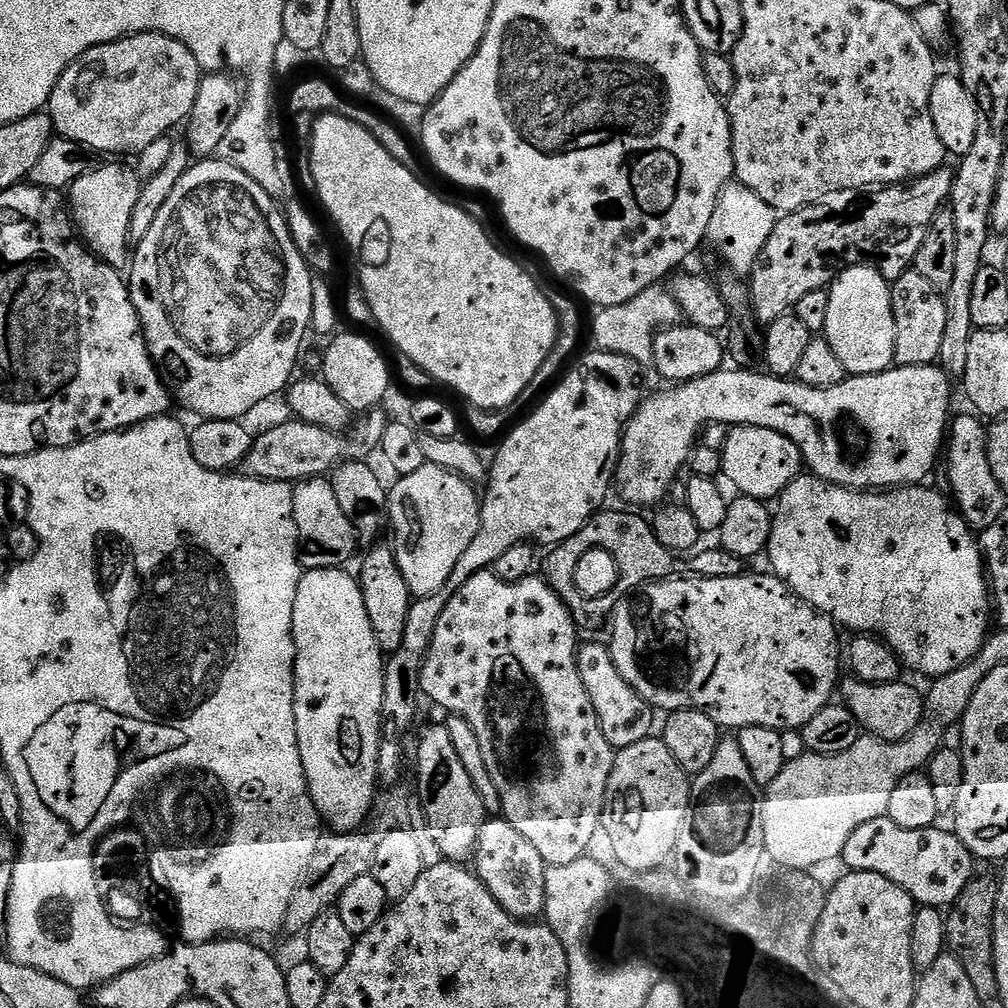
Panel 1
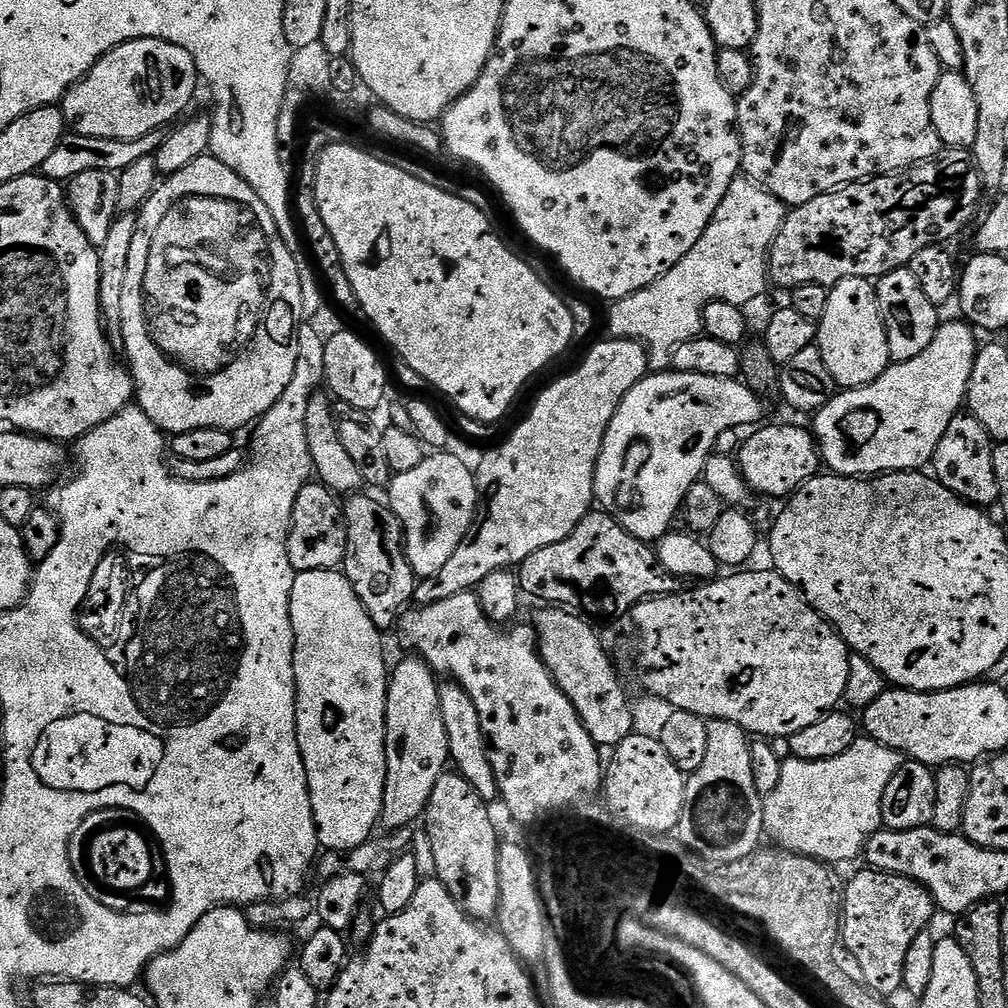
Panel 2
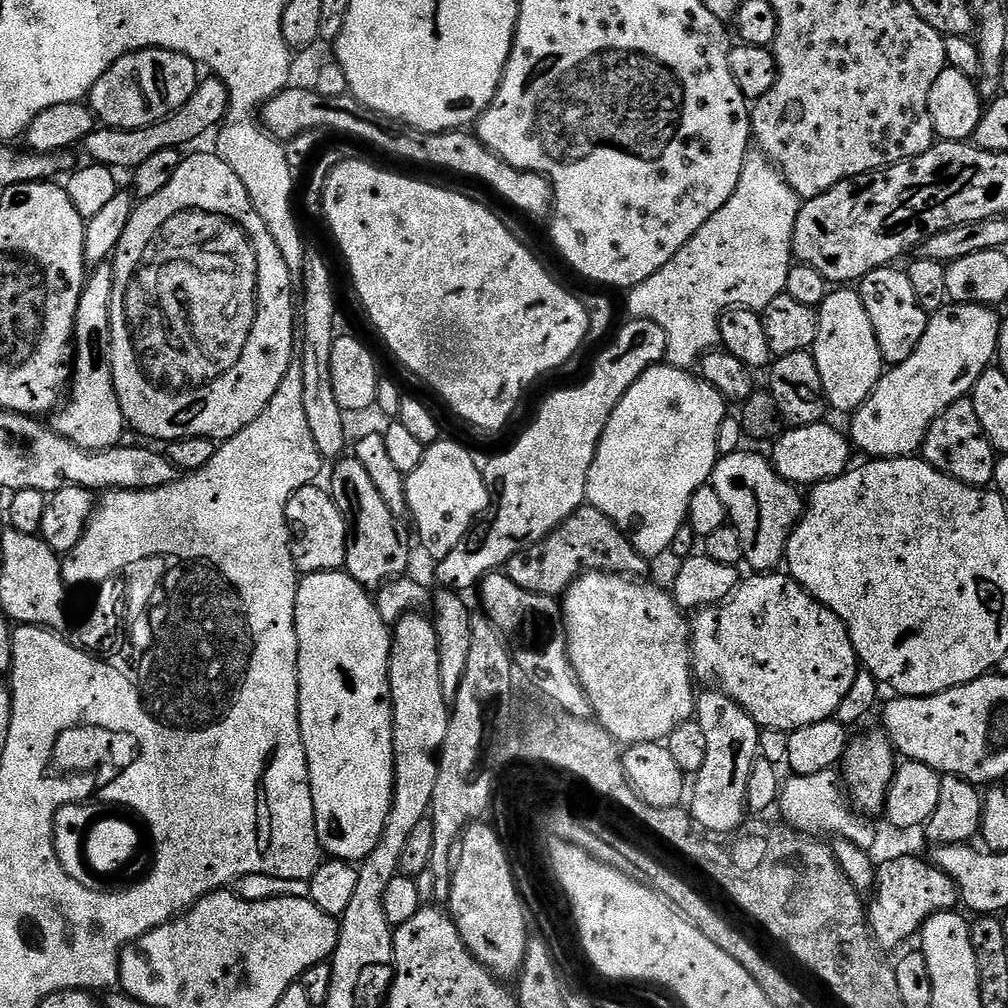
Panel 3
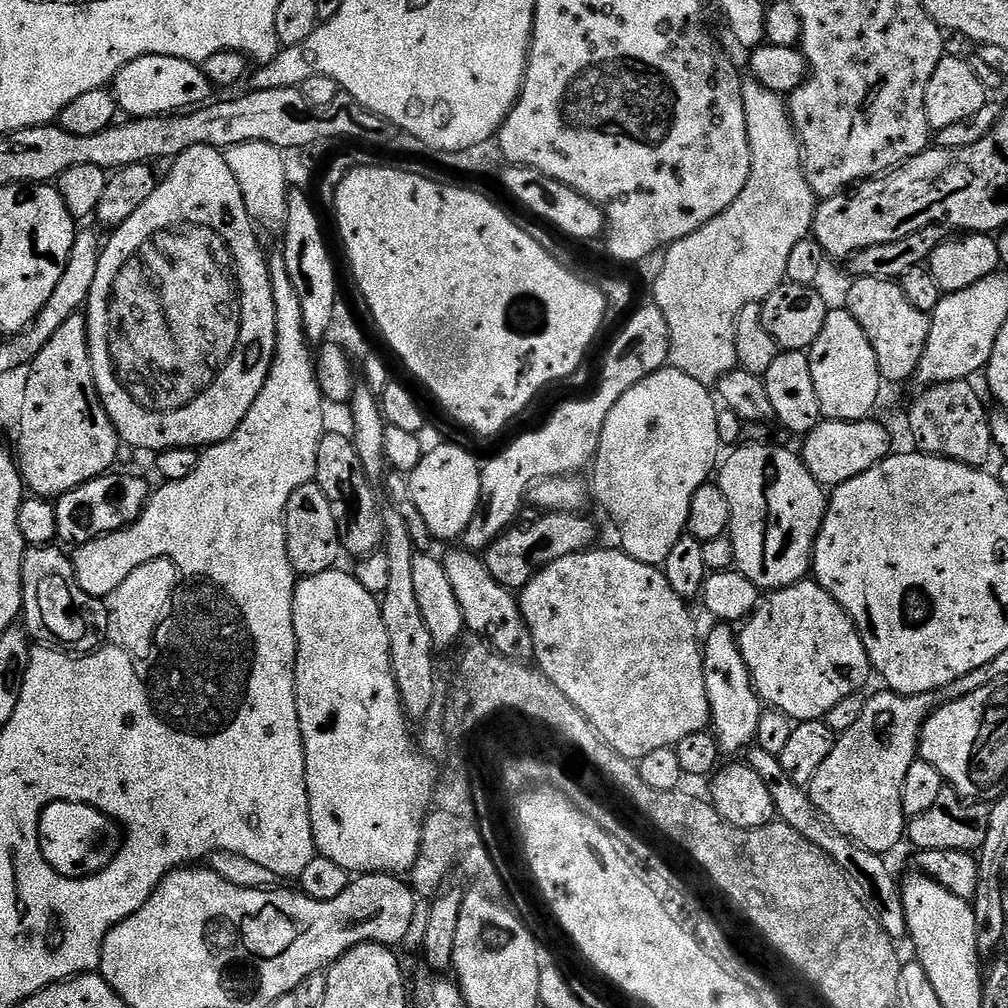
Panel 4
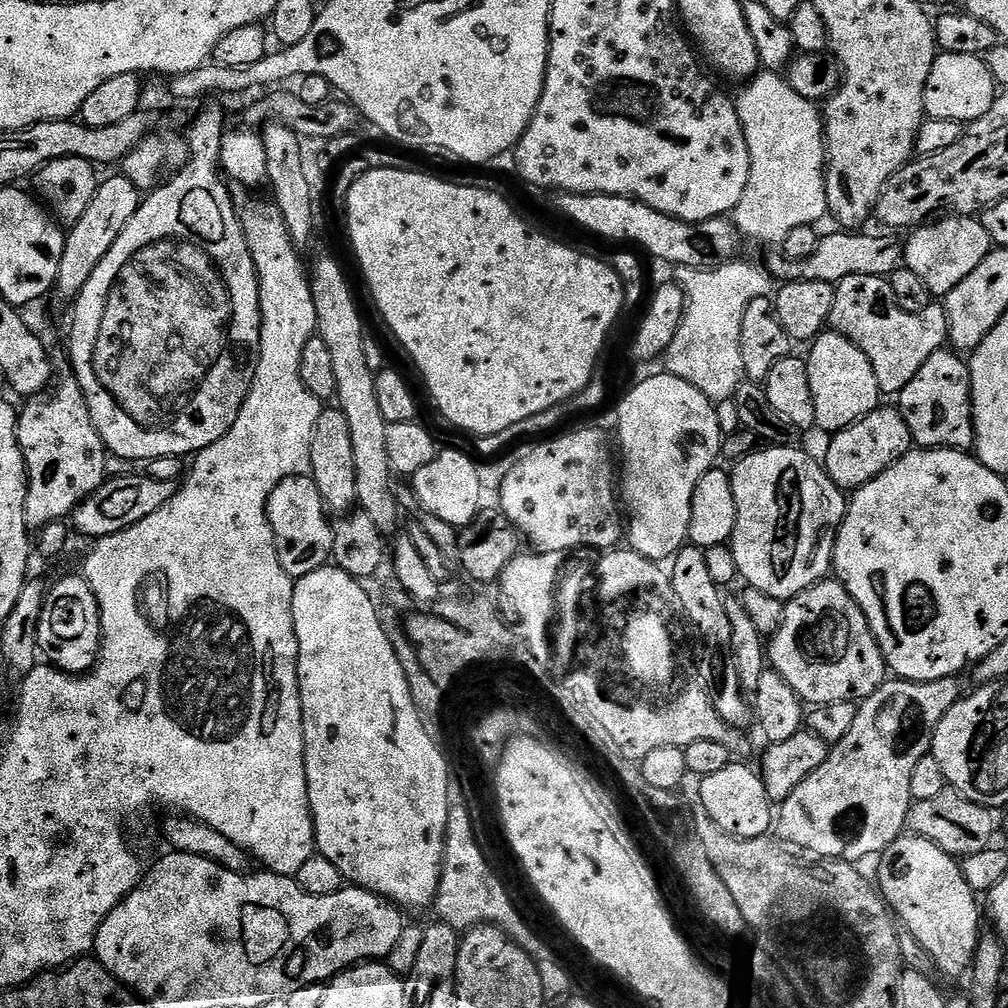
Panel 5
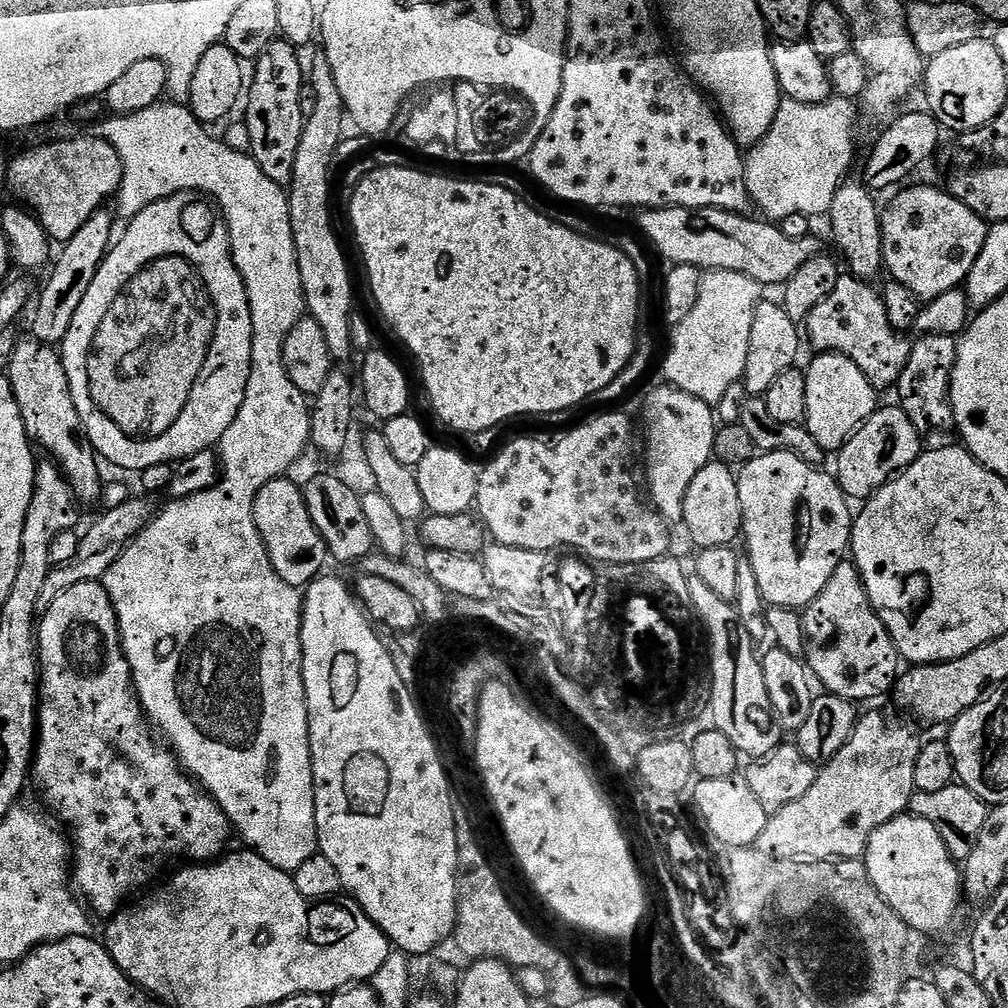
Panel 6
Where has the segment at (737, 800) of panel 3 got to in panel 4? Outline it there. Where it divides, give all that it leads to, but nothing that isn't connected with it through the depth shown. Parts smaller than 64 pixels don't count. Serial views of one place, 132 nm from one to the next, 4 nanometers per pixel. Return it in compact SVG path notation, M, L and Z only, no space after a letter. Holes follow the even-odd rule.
M716 622L711 625L708 637L703 637L704 681L706 698L710 702L710 731L715 736L725 757L743 753L756 739L762 713L762 701L752 685L750 670L740 657L740 642L733 625Z

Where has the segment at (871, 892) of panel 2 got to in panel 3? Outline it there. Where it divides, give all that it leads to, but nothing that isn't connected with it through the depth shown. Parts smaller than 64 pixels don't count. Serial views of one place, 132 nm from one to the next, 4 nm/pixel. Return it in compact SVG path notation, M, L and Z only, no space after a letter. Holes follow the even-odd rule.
M896 856L876 870L876 886L866 908L872 939L884 948L896 948L919 933L920 927L939 912L951 912L960 904L960 891L935 864L916 856Z

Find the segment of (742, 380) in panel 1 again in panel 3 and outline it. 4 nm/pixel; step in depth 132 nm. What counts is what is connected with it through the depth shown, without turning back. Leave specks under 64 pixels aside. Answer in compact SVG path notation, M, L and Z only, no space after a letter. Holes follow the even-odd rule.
M945 304L942 310L928 317L926 334L922 342L906 358L906 362L889 367L881 376L878 386L866 398L866 402L851 413L852 432L850 440L857 449L865 452L868 458L895 458L912 456L924 447L924 439L938 414L954 402L965 399L978 382L978 378L997 359L1000 347L1001 317L996 317L997 309L986 304ZM665 362L646 370L618 402L606 430L598 442L594 462L588 471L587 503L602 510L622 530L624 537L646 558L667 553L674 534L685 527L690 498L712 479L718 459L718 426L726 415L724 396L699 375Z

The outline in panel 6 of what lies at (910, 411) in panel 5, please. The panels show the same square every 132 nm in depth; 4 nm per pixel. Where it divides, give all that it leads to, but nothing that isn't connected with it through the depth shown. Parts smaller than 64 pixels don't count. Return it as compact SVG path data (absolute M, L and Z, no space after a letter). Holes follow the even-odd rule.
M929 332L919 338L921 340L912 340L910 358L906 358L906 366L894 389L895 395L900 395L898 407L906 414L906 418L910 418L910 422L914 422L914 426L921 434L940 432L943 428L951 429L954 421L952 403L948 395L956 361L957 337Z

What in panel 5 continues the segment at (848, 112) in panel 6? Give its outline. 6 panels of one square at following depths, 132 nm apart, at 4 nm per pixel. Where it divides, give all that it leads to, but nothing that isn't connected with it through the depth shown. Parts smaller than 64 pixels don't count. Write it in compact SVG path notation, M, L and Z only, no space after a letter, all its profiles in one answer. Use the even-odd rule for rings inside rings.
M757 71L741 88L744 89L740 97L735 97L734 103L750 150L750 178L746 178L746 190L742 190L734 223L745 241L757 240L760 244L780 246L797 226L816 226L820 219L828 216L824 181L824 118L821 109L813 101L802 98L802 94L790 87L779 72Z

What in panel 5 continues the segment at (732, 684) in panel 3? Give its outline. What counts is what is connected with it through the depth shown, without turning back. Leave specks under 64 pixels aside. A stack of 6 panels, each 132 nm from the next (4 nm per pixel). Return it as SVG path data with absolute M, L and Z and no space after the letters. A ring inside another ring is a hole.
M835 578L822 579L785 603L782 622L766 644L766 660L770 668L780 674L794 694L808 706L837 704L847 700L859 702L870 698L870 694L884 684L890 672L866 622L866 614L862 614L858 602L850 598L846 586Z

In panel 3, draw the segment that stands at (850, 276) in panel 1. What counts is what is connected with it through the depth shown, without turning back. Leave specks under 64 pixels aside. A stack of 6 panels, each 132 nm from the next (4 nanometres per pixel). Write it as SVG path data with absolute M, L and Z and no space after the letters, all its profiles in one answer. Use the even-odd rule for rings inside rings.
M848 286L837 287L829 291L818 311L818 338L810 351L822 377L822 390L833 413L851 414L863 406L866 398L870 398L886 371L882 350L878 346L870 314L866 314L866 306L862 306L859 291Z

